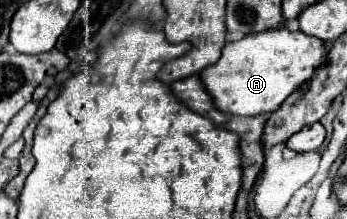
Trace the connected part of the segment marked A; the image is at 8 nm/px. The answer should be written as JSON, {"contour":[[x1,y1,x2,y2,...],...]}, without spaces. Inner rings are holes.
{"contour":[[275,28,275,30,257,32,257,34,253,32,253,34,247,34,239,42,227,42,219,62,205,68,199,74,199,78,207,94,213,98,213,104,217,110,229,116,259,116,267,112,271,114,281,106,281,102,293,90,297,90,301,84,305,84,311,78,313,70,325,62,325,54,327,54,325,44,321,44,321,40,311,38,303,32,289,32,287,28]]}

